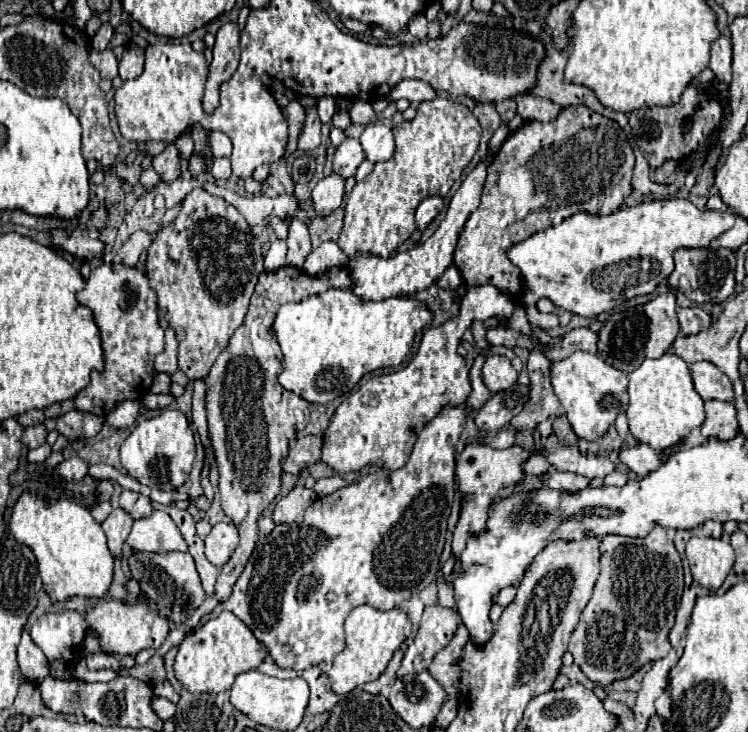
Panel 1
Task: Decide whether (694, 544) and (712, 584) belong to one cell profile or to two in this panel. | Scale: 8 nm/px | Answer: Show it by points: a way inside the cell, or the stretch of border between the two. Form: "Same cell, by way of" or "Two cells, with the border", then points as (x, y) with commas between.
Same cell, by way of (708, 562)

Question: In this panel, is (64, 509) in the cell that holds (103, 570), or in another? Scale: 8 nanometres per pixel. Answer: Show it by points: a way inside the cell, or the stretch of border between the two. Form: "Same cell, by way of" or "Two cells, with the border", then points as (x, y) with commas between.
Same cell, by way of (76, 521)

